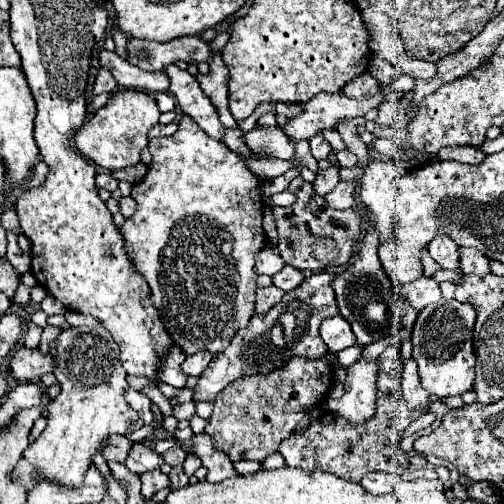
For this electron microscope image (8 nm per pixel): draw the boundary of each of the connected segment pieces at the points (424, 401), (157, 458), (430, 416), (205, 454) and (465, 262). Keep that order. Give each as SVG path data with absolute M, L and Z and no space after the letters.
M413 358L405 360L403 366L403 394L409 406L429 406L429 394L423 390Z
M135 442L135 444L131 446L129 456L127 456L127 460L125 460L127 470L137 475L143 472L157 470L161 468L161 464L165 464L163 456L157 454L153 448L149 448L149 446L145 446L145 444L139 444L139 442Z
M428 412L428 414L425 414L421 417L419 417L417 420L412 422L409 427L405 429L405 432L403 433L403 436L411 436L414 433L432 425L436 420L436 414L433 412Z
M203 434L195 436L195 454L203 460L203 466L209 470L207 472L209 482L219 484L227 478L237 478L237 472L235 472L231 460L227 460L227 456L223 456L223 452L215 452L215 448L211 448L211 440L207 440L207 436L203 436Z
M459 248L459 260L461 260L459 268L465 274L475 274L475 276L489 274L489 260L475 248Z

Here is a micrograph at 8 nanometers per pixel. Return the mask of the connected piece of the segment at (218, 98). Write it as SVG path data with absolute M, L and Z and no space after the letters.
M213 52L207 60L211 72L207 76L197 76L197 82L201 84L203 92L209 96L209 100L215 104L215 110L219 114L219 122L227 128L237 128L235 118L229 112L227 104L227 68L223 68L221 52Z

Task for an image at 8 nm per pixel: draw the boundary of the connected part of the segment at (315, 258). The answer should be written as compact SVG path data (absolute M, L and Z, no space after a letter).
M301 176L293 178L289 184L289 192L297 196L293 206L275 208L277 232L279 232L279 254L281 258L297 270L327 270L345 266L353 254L355 244L361 236L361 216L351 210L335 210L321 196L313 192L313 184L305 182Z

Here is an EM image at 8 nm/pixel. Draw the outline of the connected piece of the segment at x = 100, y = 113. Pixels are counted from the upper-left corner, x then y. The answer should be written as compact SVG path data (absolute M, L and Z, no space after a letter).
M117 90L109 98L109 102L99 108L91 120L87 120L75 134L75 146L77 150L97 166L105 170L119 170L135 166L141 158L141 150L149 144L147 132L151 126L159 122L159 108L155 104L155 98L147 92L139 90Z

